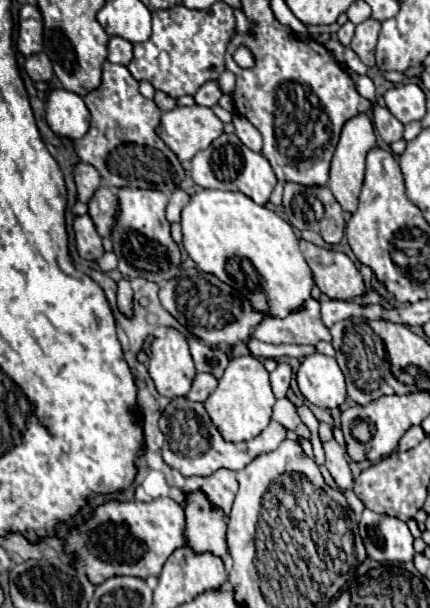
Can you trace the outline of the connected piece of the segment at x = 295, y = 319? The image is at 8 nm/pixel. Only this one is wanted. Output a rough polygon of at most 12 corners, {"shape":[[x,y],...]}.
{"shape":[[319,301],[287,317],[265,317],[253,333],[263,343],[331,341]]}

